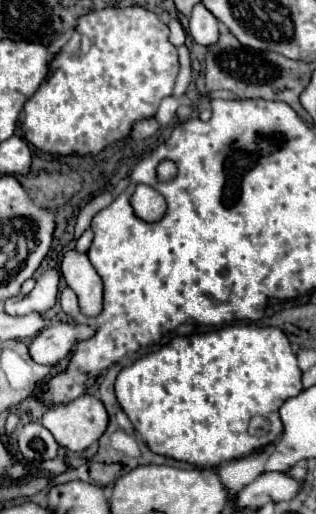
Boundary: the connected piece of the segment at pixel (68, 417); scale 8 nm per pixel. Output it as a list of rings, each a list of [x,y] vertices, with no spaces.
[[[84,394],[66,406],[46,410],[42,426],[52,432],[60,446],[66,446],[72,452],[82,452],[104,434],[108,412],[100,398]]]

